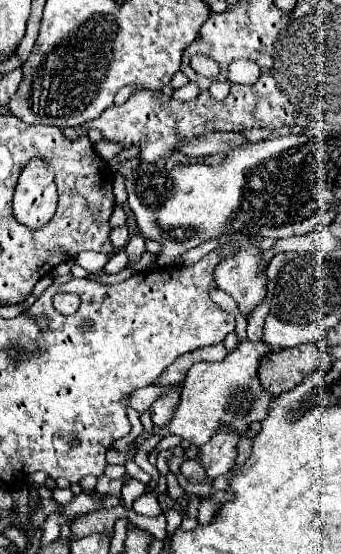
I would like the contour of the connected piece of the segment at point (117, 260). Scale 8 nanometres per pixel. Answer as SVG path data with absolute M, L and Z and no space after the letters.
M118 250L118 252L112 254L110 260L106 262L104 272L106 272L106 274L116 274L116 272L120 272L126 264L128 264L128 256L126 256L126 252L124 252L124 250Z

